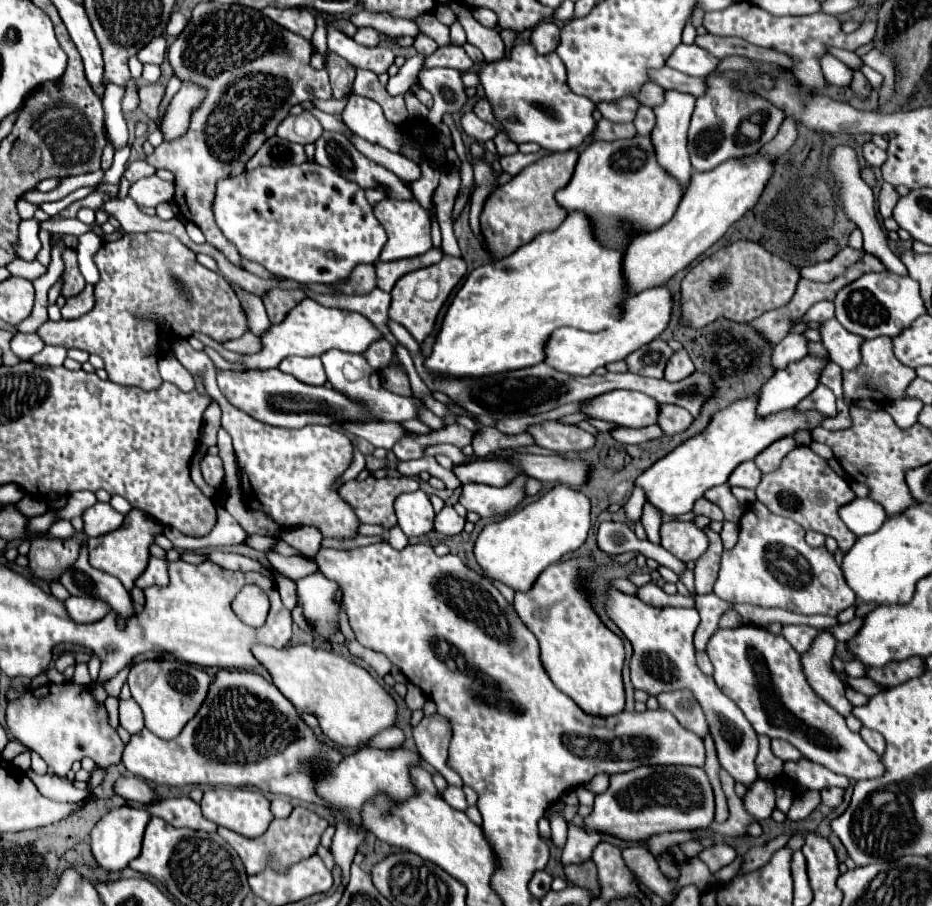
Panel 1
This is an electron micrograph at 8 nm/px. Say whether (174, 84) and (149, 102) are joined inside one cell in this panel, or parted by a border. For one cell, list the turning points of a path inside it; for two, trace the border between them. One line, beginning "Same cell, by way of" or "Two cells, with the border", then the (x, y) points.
Two cells, with the border (155, 121), (158, 118), (160, 100), (164, 98), (164, 93), (166, 91), (165, 87)

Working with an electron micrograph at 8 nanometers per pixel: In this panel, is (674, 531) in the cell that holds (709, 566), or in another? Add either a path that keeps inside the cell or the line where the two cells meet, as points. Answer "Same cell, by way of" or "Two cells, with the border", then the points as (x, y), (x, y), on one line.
Two cells, with the border (695, 562), (707, 551), (707, 548), (709, 548), (709, 537), (707, 536), (707, 534), (705, 534), (704, 529)

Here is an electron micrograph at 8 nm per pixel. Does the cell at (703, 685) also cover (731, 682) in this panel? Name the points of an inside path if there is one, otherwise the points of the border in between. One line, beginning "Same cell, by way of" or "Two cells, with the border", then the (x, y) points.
Two cells, with the border (712, 675), (719, 688), (723, 691), (723, 694), (726, 694), (737, 704), (758, 735)

